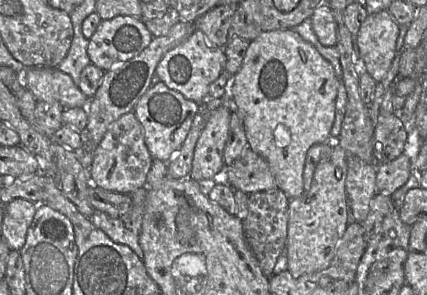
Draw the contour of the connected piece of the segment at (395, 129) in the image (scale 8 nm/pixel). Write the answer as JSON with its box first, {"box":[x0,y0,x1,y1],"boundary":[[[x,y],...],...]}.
{"box":[374,110,408,164],"boundary":[[[379,110],[378,121],[374,133],[375,164],[384,164],[397,159],[404,154],[408,133],[405,125],[395,114],[381,114]]]}

